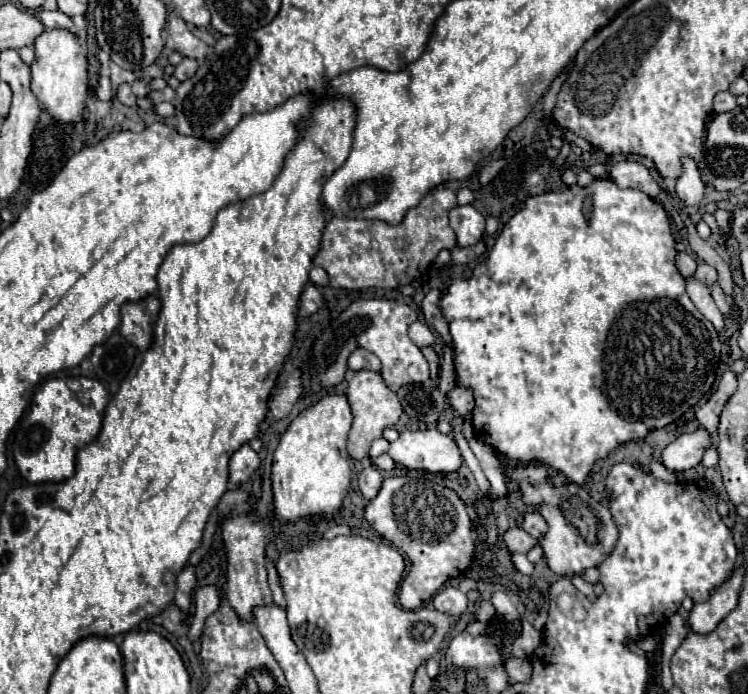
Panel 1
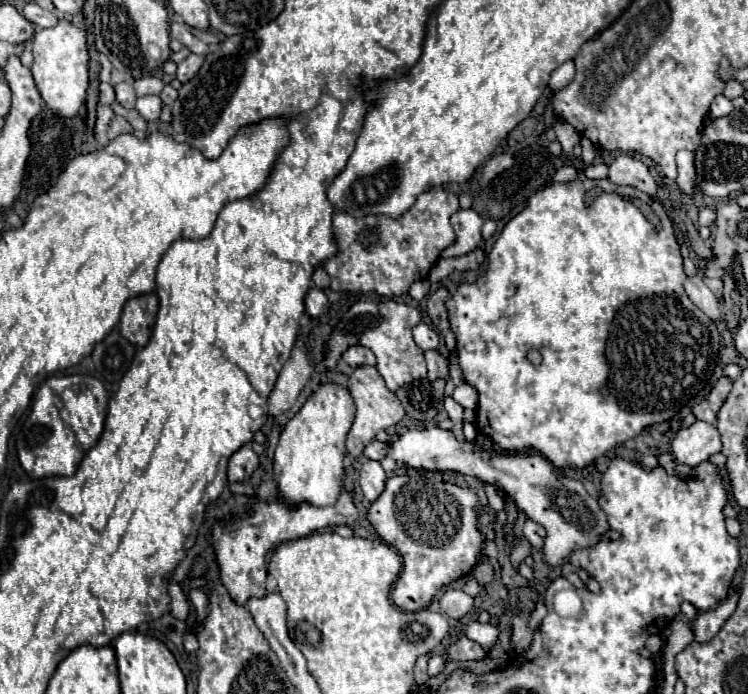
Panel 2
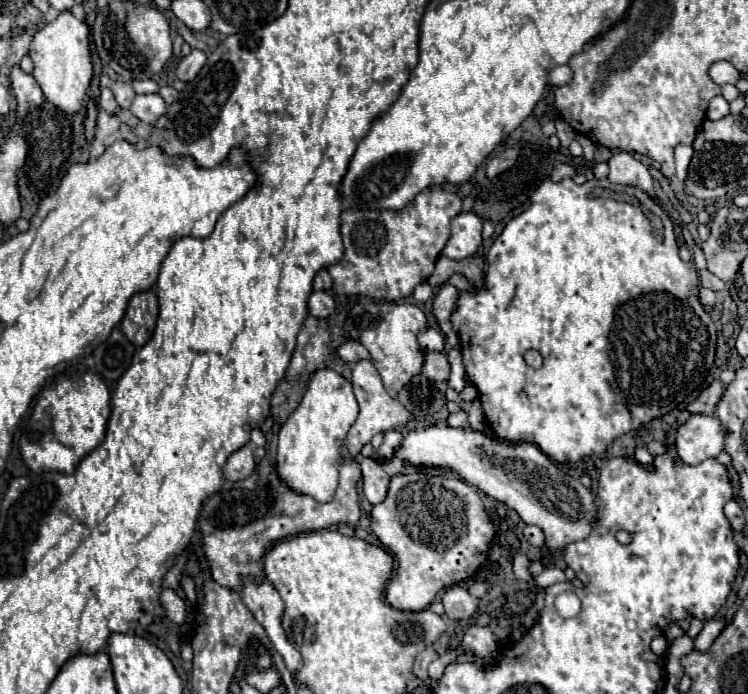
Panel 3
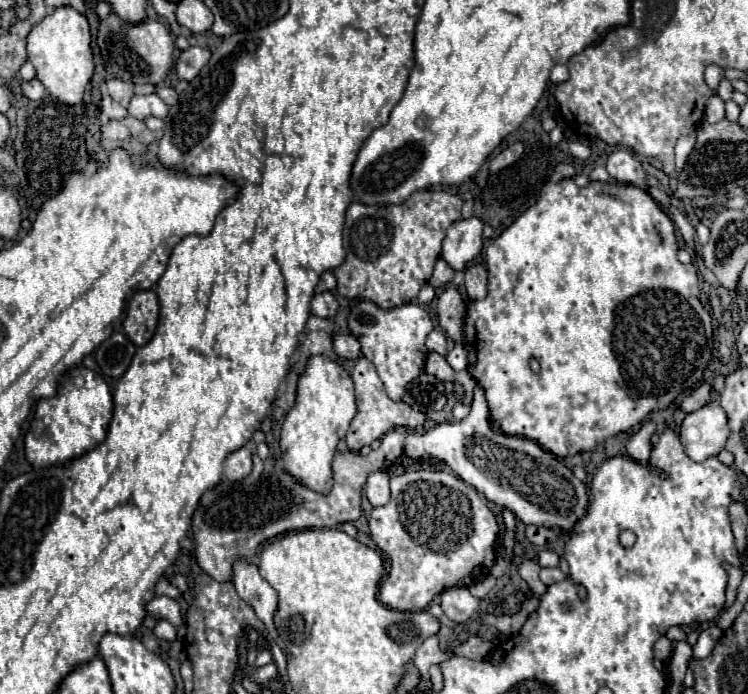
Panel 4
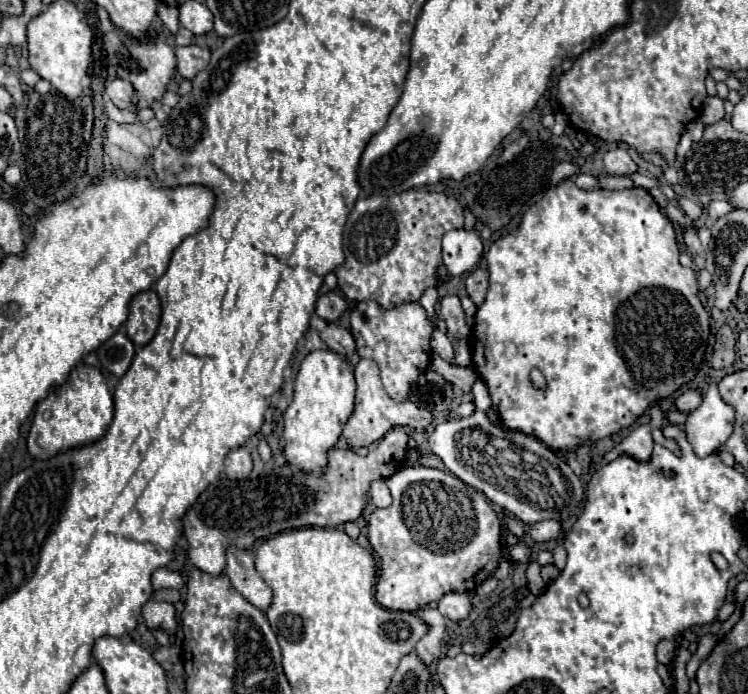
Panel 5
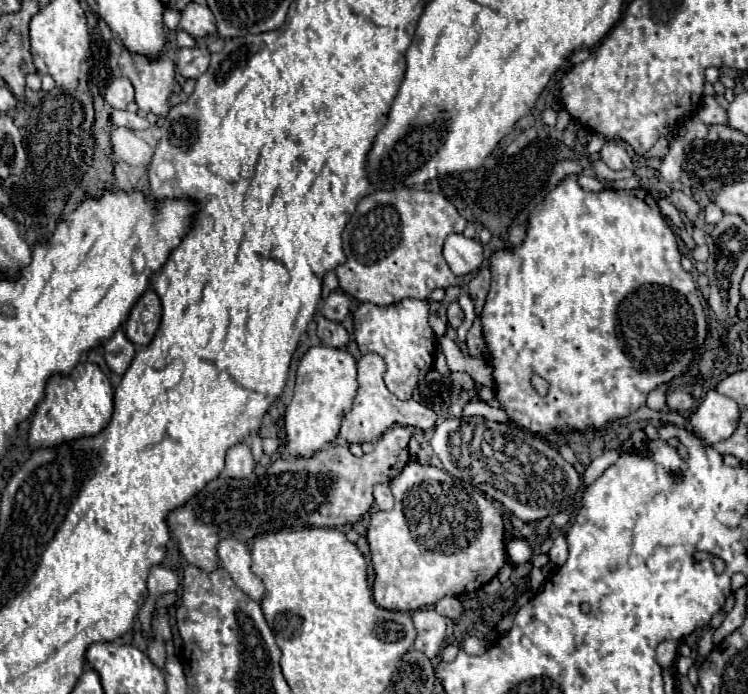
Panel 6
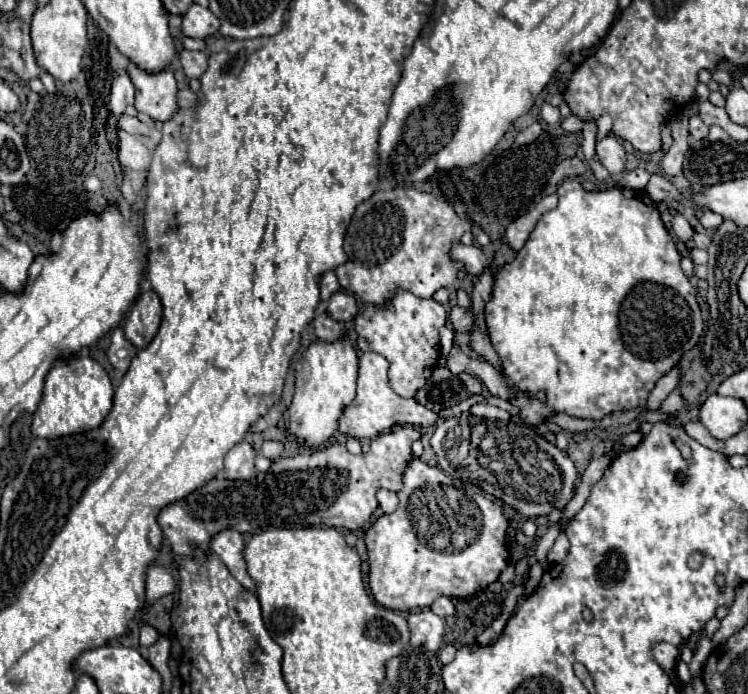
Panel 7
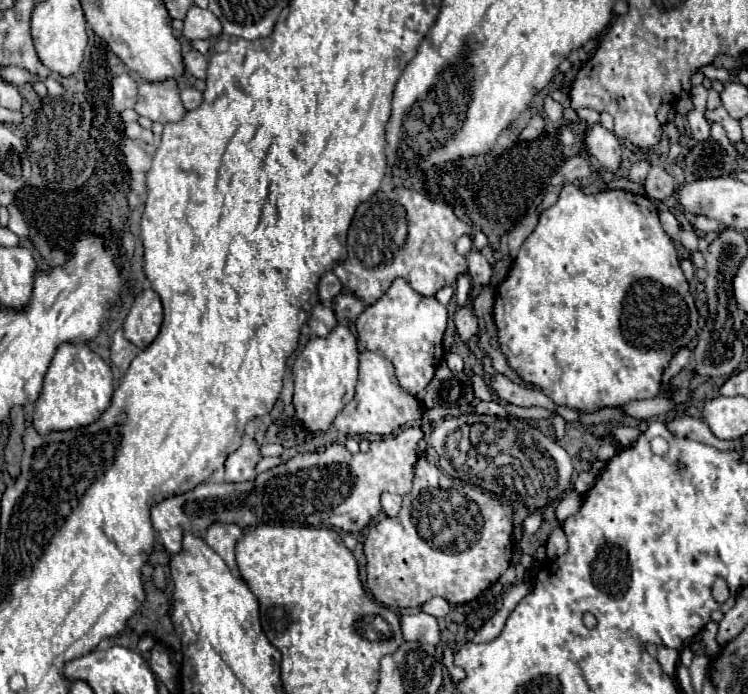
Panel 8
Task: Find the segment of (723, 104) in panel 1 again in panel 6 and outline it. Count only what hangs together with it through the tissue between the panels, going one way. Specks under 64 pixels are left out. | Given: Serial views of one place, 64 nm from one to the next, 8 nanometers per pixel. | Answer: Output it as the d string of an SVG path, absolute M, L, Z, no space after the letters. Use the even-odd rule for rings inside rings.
M704 96L704 98L702 98L700 108L698 108L698 118L700 118L706 126L726 124L726 122L728 122L726 110L718 104L716 96Z

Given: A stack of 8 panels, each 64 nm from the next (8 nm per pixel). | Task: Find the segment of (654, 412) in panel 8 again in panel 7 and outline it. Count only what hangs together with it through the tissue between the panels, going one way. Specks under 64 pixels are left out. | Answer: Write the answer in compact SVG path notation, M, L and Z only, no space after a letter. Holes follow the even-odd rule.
M674 390L674 392L670 392L668 398L662 402L662 408L660 408L660 410L662 410L662 412L668 412L668 414L676 414L676 412L680 412L684 406L686 406L684 398L680 396L678 390Z

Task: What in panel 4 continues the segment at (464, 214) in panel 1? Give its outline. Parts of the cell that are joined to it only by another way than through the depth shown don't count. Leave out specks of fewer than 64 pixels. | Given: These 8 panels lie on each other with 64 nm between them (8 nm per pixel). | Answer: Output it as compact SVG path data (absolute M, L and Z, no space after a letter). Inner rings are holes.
M476 216L456 220L444 238L442 258L454 268L464 270L482 250L482 220Z

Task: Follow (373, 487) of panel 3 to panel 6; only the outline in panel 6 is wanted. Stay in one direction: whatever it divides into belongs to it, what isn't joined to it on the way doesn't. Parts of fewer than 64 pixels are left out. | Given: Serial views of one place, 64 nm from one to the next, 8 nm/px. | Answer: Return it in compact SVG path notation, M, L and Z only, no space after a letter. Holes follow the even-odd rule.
M376 484L374 486L374 500L380 510L392 510L394 506L394 496L390 492L388 484Z

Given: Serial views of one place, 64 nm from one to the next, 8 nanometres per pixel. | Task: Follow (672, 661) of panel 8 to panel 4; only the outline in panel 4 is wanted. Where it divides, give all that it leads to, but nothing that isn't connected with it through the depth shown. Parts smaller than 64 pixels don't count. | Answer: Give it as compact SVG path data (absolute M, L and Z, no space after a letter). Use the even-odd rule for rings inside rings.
M666 636L658 638L656 644L654 644L654 656L656 656L658 660L666 660L666 658L670 656L670 652L672 652L672 642L670 642Z

